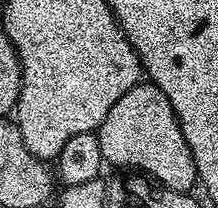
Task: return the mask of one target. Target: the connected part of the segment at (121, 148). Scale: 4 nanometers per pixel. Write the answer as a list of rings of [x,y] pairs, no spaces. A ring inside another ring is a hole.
[[[140,82],[104,118],[104,122],[98,129],[98,141],[100,142],[100,154],[107,165],[115,164],[118,170],[133,170],[138,174],[145,174],[149,179],[159,183],[163,188],[171,188],[177,192],[190,192],[198,184],[198,171],[196,162],[188,150],[188,142],[184,142],[184,134],[176,114],[172,110],[172,102],[156,85],[149,82]]]

